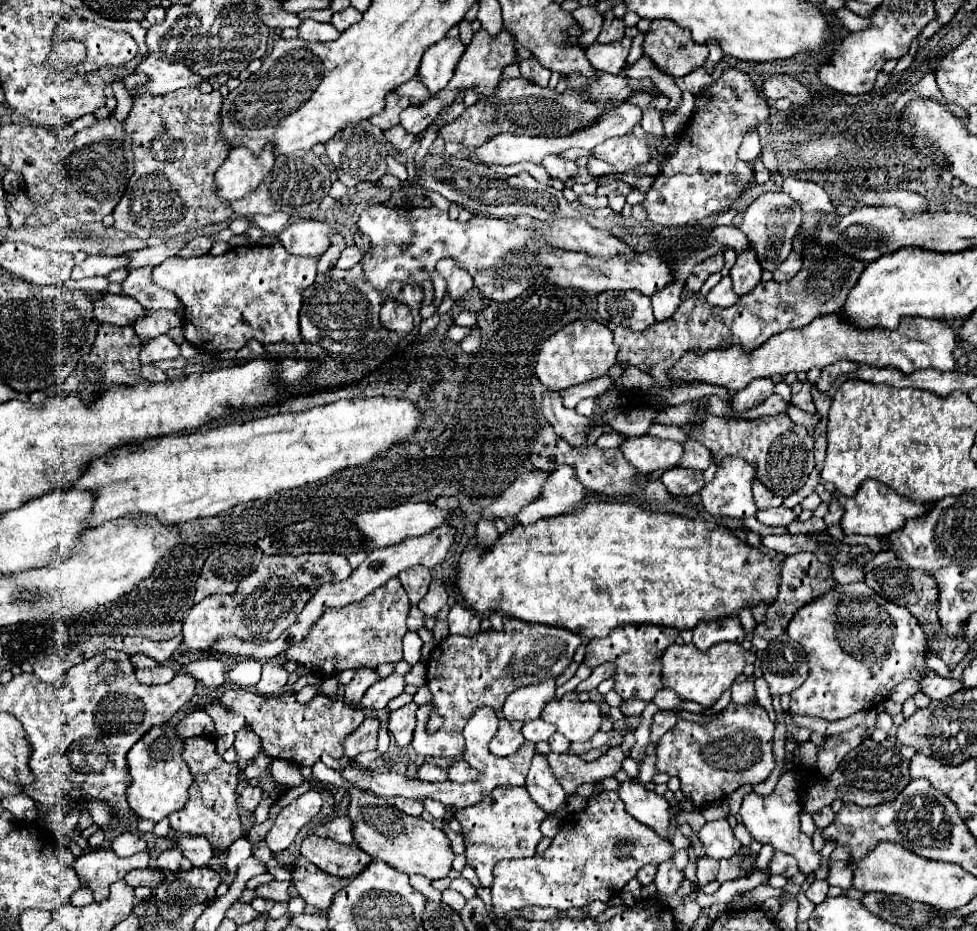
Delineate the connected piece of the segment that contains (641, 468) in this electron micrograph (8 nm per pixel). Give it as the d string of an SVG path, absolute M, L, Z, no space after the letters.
M653 435L627 437L621 445L625 459L637 467L639 473L649 475L655 469L671 469L683 453L683 445Z

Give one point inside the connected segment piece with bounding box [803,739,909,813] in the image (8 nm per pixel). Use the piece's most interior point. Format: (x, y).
(873, 773)

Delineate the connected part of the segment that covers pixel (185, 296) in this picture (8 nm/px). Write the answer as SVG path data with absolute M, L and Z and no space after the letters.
M281 243L271 247L231 247L219 257L169 257L151 273L153 283L169 289L185 305L185 339L199 351L241 349L247 339L267 343L301 343L301 293L315 283L317 261L297 257Z

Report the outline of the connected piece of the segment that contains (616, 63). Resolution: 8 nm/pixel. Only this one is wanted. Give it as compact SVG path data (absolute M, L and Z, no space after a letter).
M623 37L621 41L611 41L611 43L599 43L595 41L587 49L587 59L597 71L613 73L617 75L619 69L625 65L625 59L629 55L631 47L631 37Z

